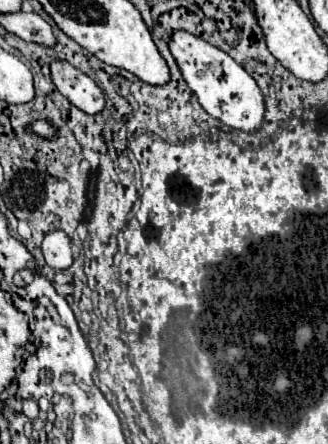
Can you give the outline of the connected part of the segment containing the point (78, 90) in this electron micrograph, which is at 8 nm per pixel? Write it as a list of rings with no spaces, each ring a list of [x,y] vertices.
[[[63,60],[51,62],[51,78],[57,90],[85,114],[99,114],[105,106],[101,88],[81,70]]]

